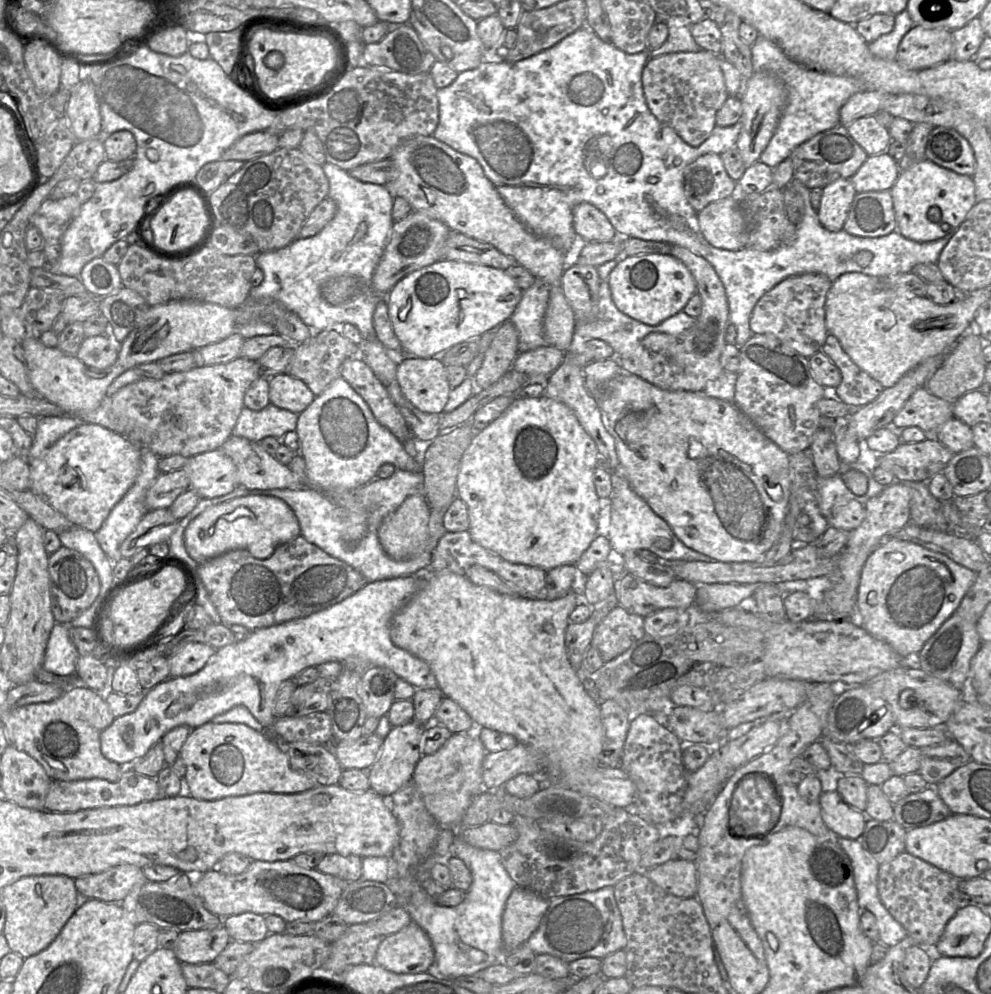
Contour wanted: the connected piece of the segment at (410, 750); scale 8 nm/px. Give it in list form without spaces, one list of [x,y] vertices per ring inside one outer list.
[[[413,720],[403,726],[391,728],[376,761],[367,771],[370,789],[372,791],[381,797],[391,796],[406,783],[412,781],[414,770],[422,756],[422,742],[425,727]]]

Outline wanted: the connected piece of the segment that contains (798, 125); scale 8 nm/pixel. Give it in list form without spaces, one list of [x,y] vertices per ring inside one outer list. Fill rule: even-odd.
[[[761,36],[750,49],[754,71],[768,72],[776,76],[787,93],[787,102],[775,133],[759,158],[759,162],[775,168],[804,142],[825,130],[841,125],[841,107],[853,94],[864,91],[864,84],[853,77],[819,72],[801,66],[789,59],[773,42]]]

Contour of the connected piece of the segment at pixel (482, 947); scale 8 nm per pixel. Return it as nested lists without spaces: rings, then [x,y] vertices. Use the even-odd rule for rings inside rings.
[[[456,833],[452,855],[462,860],[472,873],[473,882],[464,901],[454,907],[441,906],[432,898],[419,905],[406,905],[412,922],[419,925],[431,940],[434,964],[427,972],[438,978],[473,976],[502,961],[502,915],[509,896],[517,887],[497,851],[473,847],[459,839]]]

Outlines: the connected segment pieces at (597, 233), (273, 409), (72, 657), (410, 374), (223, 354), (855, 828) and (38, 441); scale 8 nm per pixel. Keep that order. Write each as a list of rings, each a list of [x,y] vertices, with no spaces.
[[[588,202],[575,205],[572,214],[573,228],[581,241],[609,242],[617,235],[604,213]]]
[[[269,404],[260,411],[243,407],[232,435],[259,442],[266,437],[281,440],[287,433],[295,431],[299,414]]]
[[[56,623],[50,633],[42,668],[48,672],[75,677],[79,653],[70,639],[69,625]]]
[[[403,355],[398,359],[397,381],[404,396],[414,407],[427,414],[441,414],[448,402],[451,387],[446,366],[439,357],[416,358]]]
[[[235,331],[233,334],[219,342],[208,344],[198,350],[190,351],[195,351],[196,367],[227,363],[240,356],[244,340],[245,339],[239,334],[239,332]]]
[[[838,791],[822,792],[819,798],[825,825],[836,836],[859,840],[869,820],[864,812],[848,804]]]
[[[46,416],[38,419],[36,435],[33,437],[29,461],[37,459],[67,432],[81,424],[73,416]]]

